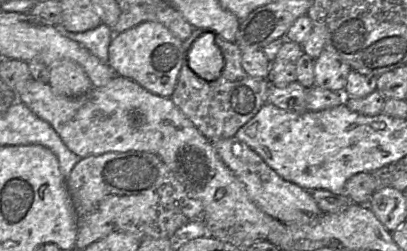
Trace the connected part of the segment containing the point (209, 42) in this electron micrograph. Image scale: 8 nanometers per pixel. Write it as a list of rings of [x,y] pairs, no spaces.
[[[204,31],[188,52],[190,69],[206,81],[217,80],[224,69],[224,57],[215,37],[212,31]]]

